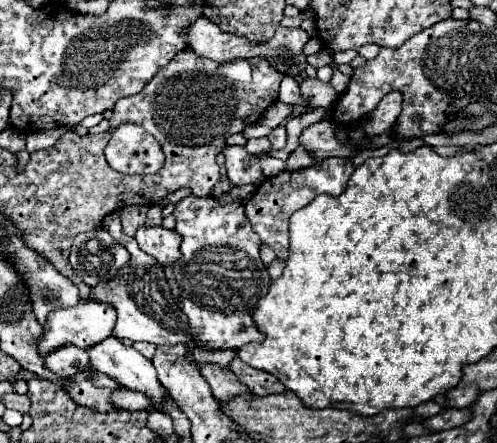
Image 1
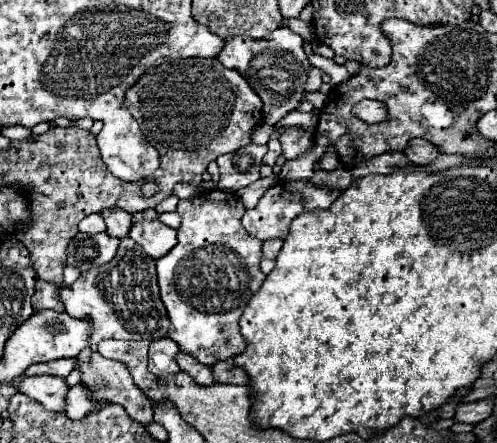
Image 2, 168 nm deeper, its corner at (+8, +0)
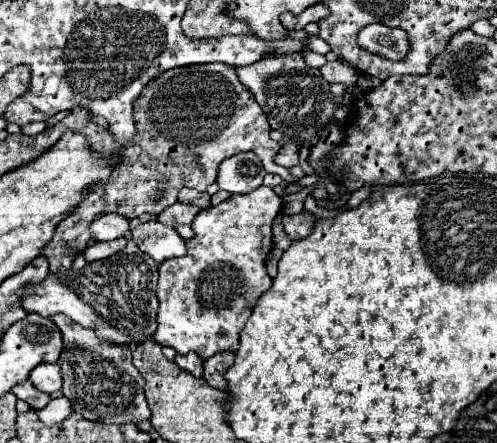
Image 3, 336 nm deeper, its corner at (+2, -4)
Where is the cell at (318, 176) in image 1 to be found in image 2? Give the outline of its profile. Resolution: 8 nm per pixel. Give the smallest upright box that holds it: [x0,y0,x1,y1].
[242,180,340,242]

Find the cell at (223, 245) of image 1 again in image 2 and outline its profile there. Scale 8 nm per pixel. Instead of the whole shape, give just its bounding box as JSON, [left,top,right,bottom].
[156,190,264,364]

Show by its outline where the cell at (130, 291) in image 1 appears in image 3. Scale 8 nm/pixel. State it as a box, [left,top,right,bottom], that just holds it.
[22,240,158,344]

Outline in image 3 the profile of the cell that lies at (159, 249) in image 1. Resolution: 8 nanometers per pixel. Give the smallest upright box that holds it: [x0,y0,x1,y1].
[132,220,186,264]

